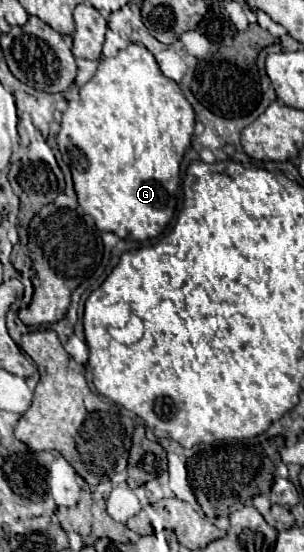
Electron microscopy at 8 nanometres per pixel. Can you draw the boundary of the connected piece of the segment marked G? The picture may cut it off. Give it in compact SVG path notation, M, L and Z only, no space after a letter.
M129 44L125 50L119 50L117 56L101 58L99 66L97 62L85 58L79 58L77 66L79 72L75 84L81 86L79 100L69 102L55 140L63 154L63 160L71 168L79 206L95 220L95 226L101 232L113 232L123 240L131 238L137 242L157 238L175 214L179 162L187 146L191 144L195 112L177 82L161 74L153 54L143 44Z

